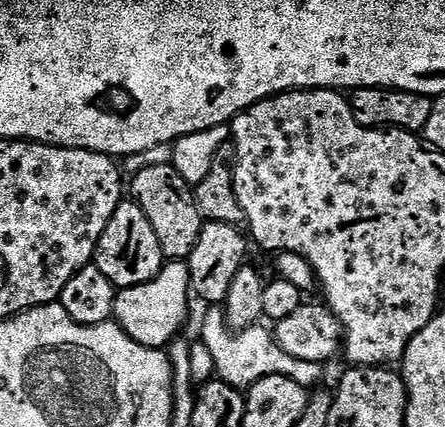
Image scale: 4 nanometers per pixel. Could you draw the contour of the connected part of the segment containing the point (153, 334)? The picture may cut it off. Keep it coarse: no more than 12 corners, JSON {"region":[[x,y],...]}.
{"region":[[163,263],[119,291],[113,319],[165,349],[190,312],[190,265]]}

